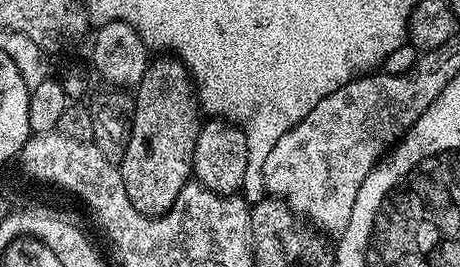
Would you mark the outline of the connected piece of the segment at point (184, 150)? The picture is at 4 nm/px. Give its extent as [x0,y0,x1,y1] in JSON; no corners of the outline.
[120,56,200,217]

